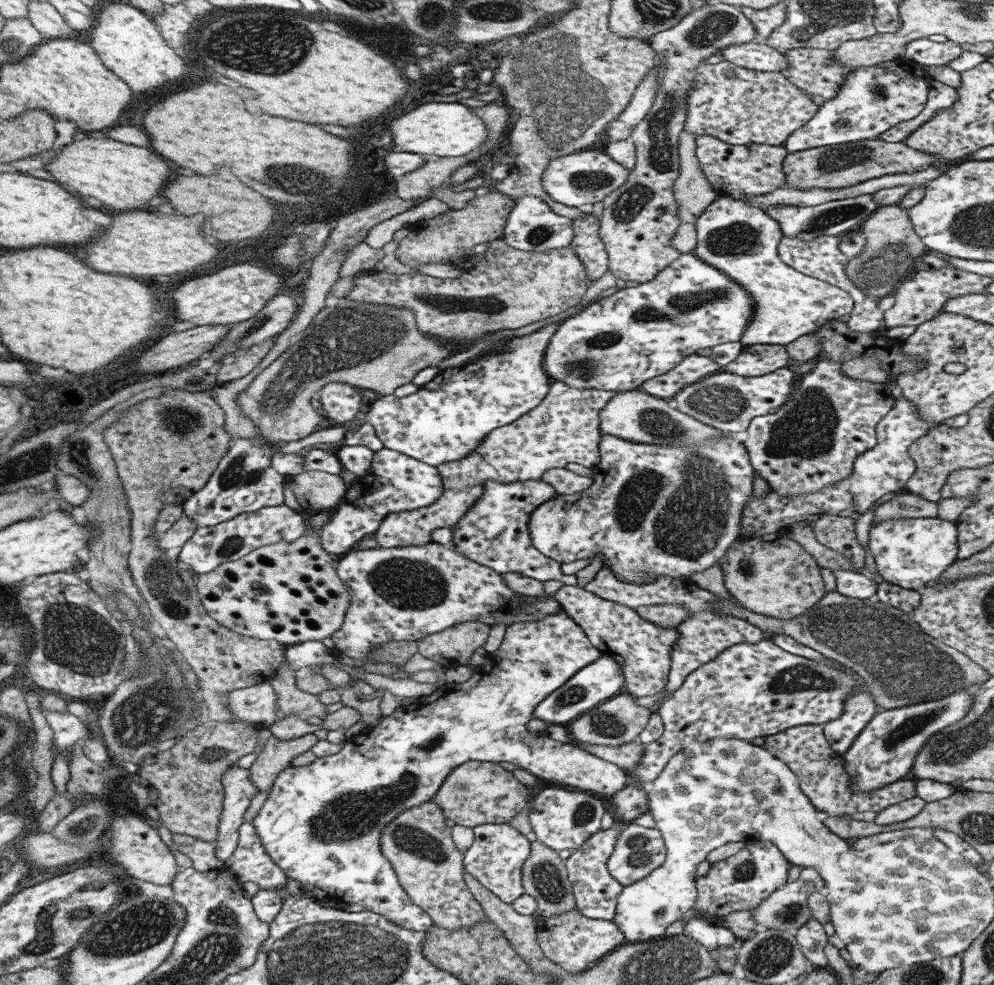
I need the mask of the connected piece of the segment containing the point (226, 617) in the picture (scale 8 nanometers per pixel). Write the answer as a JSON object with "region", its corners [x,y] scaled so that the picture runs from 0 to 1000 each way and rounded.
{"region":[[[330,517],[317,521],[313,526],[315,539],[302,546],[263,554],[239,569],[219,574],[213,581],[197,584],[198,602],[207,621],[223,637],[239,644],[279,650],[287,656],[334,646],[344,636],[353,607],[349,593],[336,578],[336,564],[328,560],[321,545],[321,538],[333,525],[334,519]]]}

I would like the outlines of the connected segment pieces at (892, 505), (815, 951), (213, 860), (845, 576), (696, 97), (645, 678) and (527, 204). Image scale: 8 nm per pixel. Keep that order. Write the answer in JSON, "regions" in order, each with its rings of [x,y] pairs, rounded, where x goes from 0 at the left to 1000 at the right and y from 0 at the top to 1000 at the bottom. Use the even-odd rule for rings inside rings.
{"regions":[[[[906,499],[879,516],[877,530],[899,528],[900,526],[942,526],[943,511],[915,499]]],[[[813,933],[799,946],[805,965],[823,984],[835,984],[829,962],[835,960],[828,938],[821,933]]],[[[173,846],[173,855],[181,866],[187,868],[193,874],[193,880],[201,885],[221,882],[225,874],[217,870],[215,857],[205,855],[189,848]]],[[[838,579],[838,583],[841,586],[841,600],[845,603],[863,609],[881,606],[883,593],[875,585],[855,579]]],[[[725,62],[720,65],[702,66],[697,79],[697,88],[691,95],[690,122],[688,130],[696,137],[711,137],[735,147],[755,145],[788,147],[797,134],[806,130],[823,114],[824,108],[818,105],[815,95],[797,85],[785,72],[765,73],[740,67],[735,63]],[[736,71],[738,77],[730,77],[728,73]]],[[[567,594],[555,604],[564,613],[566,621],[586,638],[593,651],[626,676],[629,686],[628,703],[641,709],[660,705],[669,698],[675,677],[674,661],[683,647],[681,636],[660,636],[644,627],[638,618],[608,609],[581,594]]],[[[539,199],[518,201],[518,208],[510,221],[507,236],[503,242],[515,252],[529,256],[548,256],[556,252],[572,250],[576,243],[576,227],[573,221],[563,219],[552,208]]]]}

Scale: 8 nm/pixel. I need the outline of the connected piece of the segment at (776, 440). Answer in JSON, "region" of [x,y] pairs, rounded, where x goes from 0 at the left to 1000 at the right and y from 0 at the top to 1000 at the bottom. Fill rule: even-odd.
{"region":[[[823,365],[821,374],[807,382],[805,390],[795,400],[795,404],[781,420],[761,422],[753,431],[751,445],[746,451],[753,456],[755,469],[760,481],[769,485],[775,495],[782,497],[789,506],[800,505],[803,501],[821,499],[851,487],[859,479],[859,466],[871,459],[882,449],[880,435],[898,414],[900,404],[894,400],[891,390],[877,390],[867,386],[857,386],[845,380],[848,368]]]}

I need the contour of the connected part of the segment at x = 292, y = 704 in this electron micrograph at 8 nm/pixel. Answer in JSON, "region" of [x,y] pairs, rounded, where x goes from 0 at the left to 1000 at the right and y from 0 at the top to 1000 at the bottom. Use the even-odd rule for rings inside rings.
{"region":[[[289,671],[282,675],[271,693],[277,701],[279,721],[284,725],[311,728],[315,732],[322,732],[330,726],[319,706],[302,702],[298,697],[297,681],[289,676]]]}

